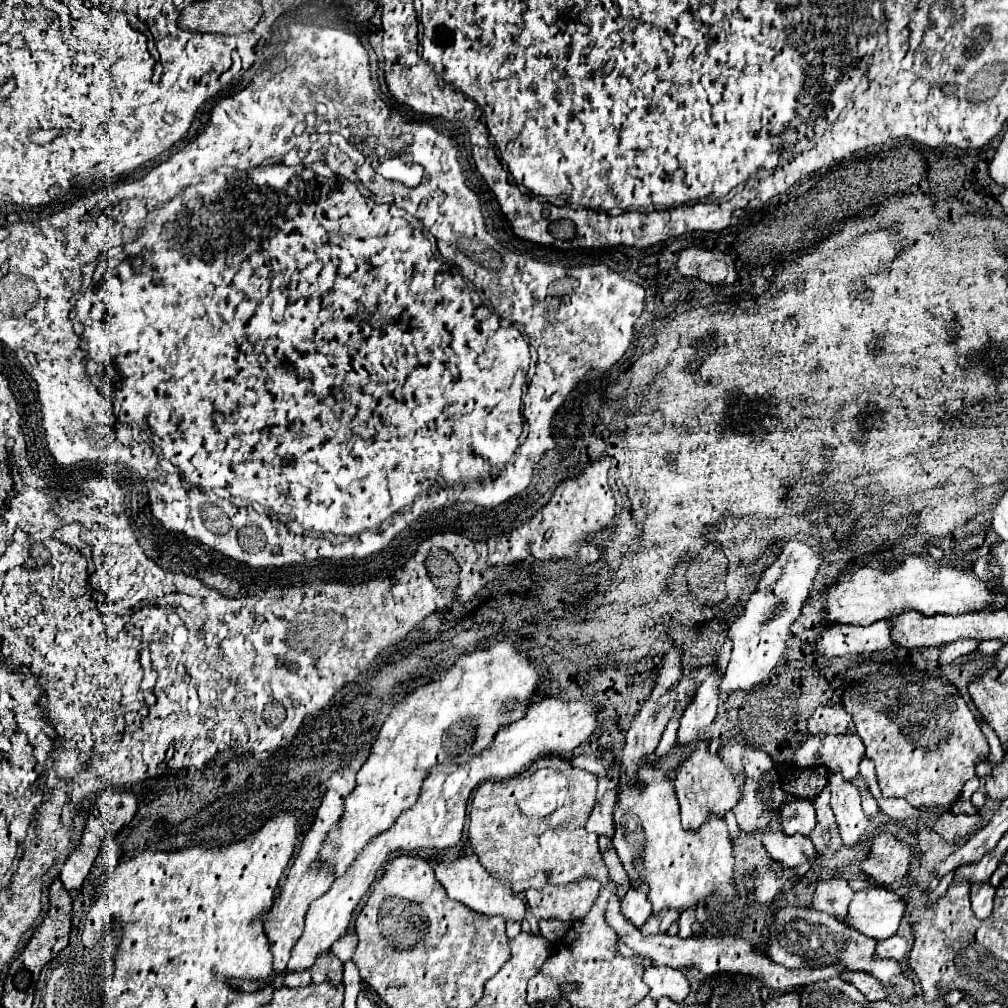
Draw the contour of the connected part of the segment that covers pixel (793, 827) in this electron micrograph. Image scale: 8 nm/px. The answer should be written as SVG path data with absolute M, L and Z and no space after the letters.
M792 800L782 806L782 828L786 834L810 836L816 828L816 814L810 800Z

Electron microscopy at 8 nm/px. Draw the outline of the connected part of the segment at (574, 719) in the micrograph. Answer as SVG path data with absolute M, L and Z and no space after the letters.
M544 698L536 704L530 704L522 720L500 726L492 742L476 756L472 756L470 762L434 766L434 770L426 776L426 782L422 784L420 798L416 800L416 804L410 810L404 810L390 830L374 836L372 842L366 844L366 848L352 862L352 866L340 878L334 880L330 890L316 902L312 902L306 914L304 932L292 948L292 956L286 970L310 968L316 960L316 954L326 952L340 936L348 932L356 906L366 896L378 874L386 868L390 858L398 854L414 854L420 850L444 852L454 848L462 840L466 802L474 788L478 788L486 780L514 778L516 774L524 772L534 760L544 758L548 754L568 756L580 742L584 742L598 728L598 720L594 716L598 708L600 706L596 706L594 702L562 702L558 698Z

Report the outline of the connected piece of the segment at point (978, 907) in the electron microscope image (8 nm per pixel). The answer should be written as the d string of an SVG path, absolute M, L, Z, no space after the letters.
M984 884L984 886L972 886L970 890L970 902L976 918L988 918L992 912L992 902L994 902L994 886Z

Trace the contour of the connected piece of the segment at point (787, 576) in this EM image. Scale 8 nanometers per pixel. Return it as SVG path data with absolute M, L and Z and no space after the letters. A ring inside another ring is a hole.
M798 541L787 542L780 556L765 570L758 583L758 590L754 590L746 602L744 614L730 626L730 640L732 640L732 654L726 670L722 672L722 682L718 684L718 694L730 690L746 690L752 688L768 678L768 674L776 668L778 660L786 650L786 642L790 638L790 626L800 616L802 602L812 590L816 572L820 566L820 548L808 546ZM774 602L782 602L782 614L774 614L770 622L766 622L766 614L774 610Z

